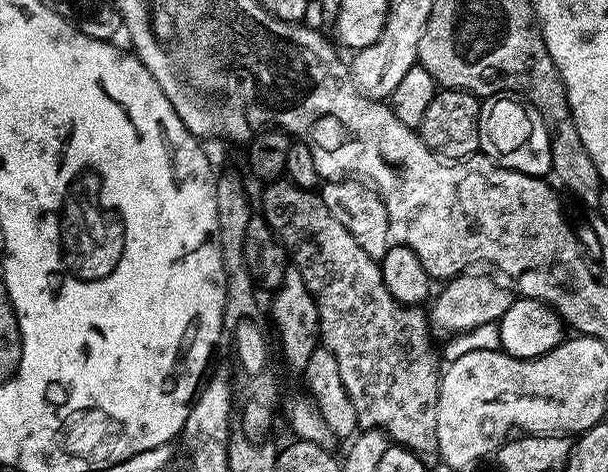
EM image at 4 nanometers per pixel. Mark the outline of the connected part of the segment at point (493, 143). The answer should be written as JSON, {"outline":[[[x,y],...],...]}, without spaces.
{"outline":[[[494,95],[481,101],[481,114],[479,115],[479,146],[480,152],[497,165],[505,169],[514,169],[532,177],[545,177],[553,168],[551,163],[551,143],[549,132],[539,111],[524,100],[513,95]]]}

